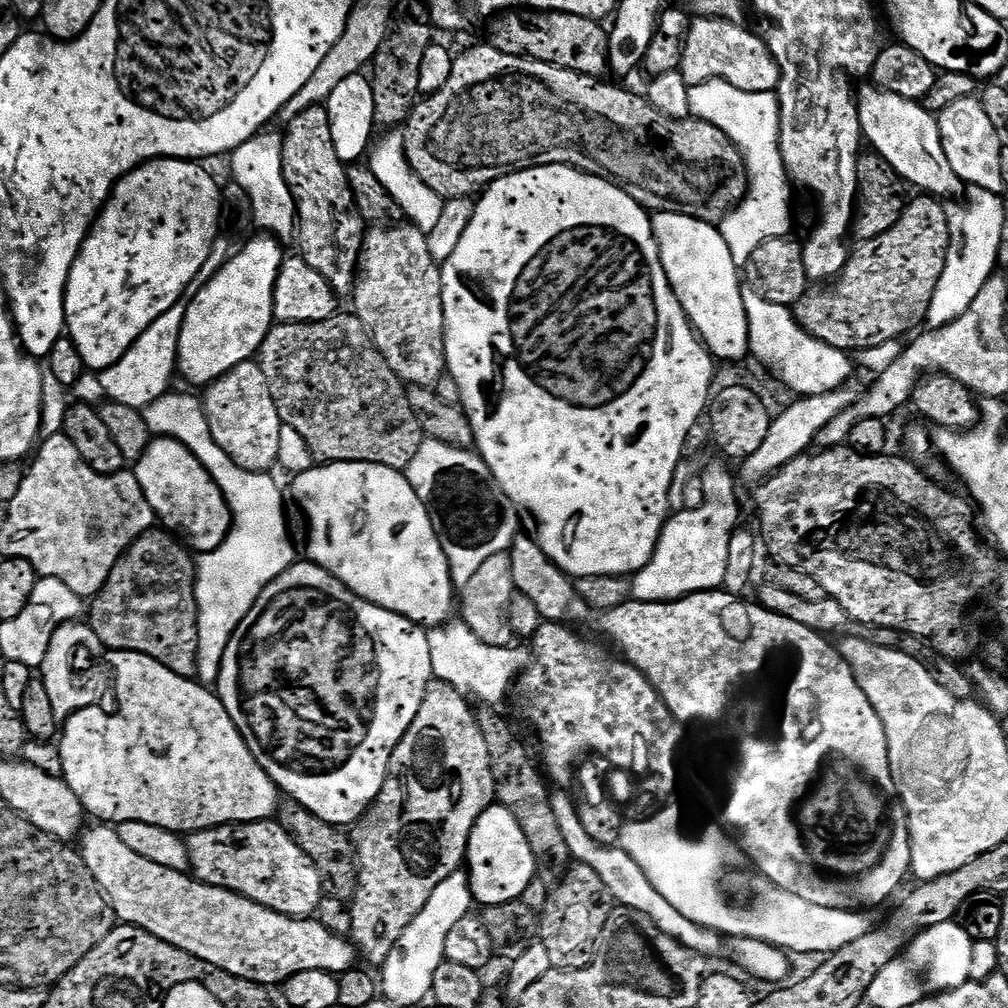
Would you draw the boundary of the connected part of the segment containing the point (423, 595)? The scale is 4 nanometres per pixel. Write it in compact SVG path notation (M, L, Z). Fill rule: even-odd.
M362 462L320 464L306 470L306 474L298 474L291 483L292 496L304 515L304 548L311 563L325 568L358 598L404 616L425 629L449 623L458 600L450 566L422 498L414 494L414 486L410 486L401 469Z

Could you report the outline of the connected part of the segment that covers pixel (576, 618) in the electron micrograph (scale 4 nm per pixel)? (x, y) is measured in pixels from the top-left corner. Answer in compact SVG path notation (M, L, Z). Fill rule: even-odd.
M517 534L508 549L510 558L510 571L514 576L516 591L526 594L534 606L538 606L538 614L544 622L571 622L573 625L580 624L583 620L593 619L594 613L591 608L578 598L575 583L568 573L563 572L548 555L536 545L531 535Z

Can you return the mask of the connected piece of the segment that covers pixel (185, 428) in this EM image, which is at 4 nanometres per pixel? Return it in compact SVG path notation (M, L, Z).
M169 390L164 396L154 402L150 402L147 408L143 409L142 415L149 433L153 437L165 440L177 440L206 466L210 478L222 490L226 502L232 511L232 528L228 532L228 537L218 546L218 550L205 552L196 560L196 609L198 610L198 670L196 676L199 683L205 686L215 685L220 676L222 658L226 654L226 646L234 634L234 630L246 618L246 614L254 606L254 602L266 590L274 578L278 578L292 564L297 563L298 556L292 549L292 540L288 537L288 520L284 517L284 496L280 493L280 488L276 485L274 475L268 472L251 472L242 469L218 443L214 442L214 437L207 425L204 406L199 395L187 396L184 392Z

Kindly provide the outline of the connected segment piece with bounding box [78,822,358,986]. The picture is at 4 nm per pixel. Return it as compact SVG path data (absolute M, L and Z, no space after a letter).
M103 822L95 826L83 829L78 851L120 924L132 924L226 974L265 986L283 985L302 970L339 974L357 963L358 949L351 939L335 936L317 919L294 920L245 896L204 884L188 872L158 866L129 850L115 827Z

